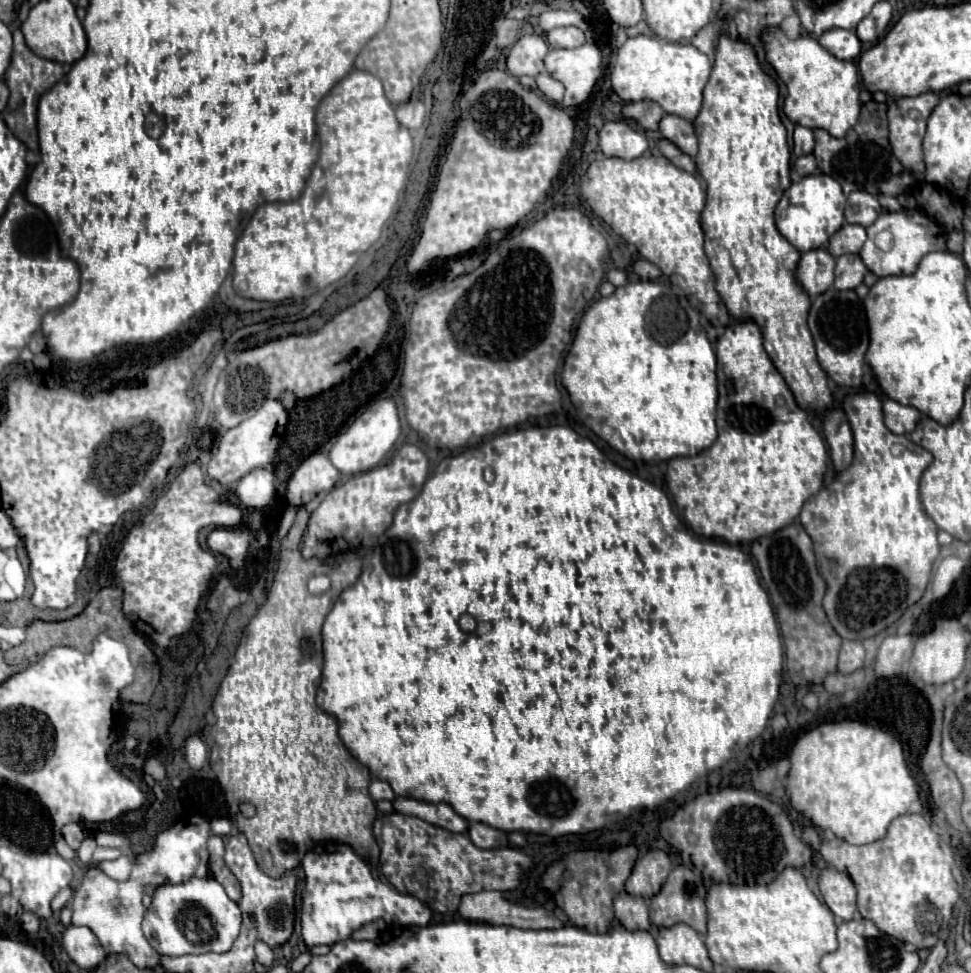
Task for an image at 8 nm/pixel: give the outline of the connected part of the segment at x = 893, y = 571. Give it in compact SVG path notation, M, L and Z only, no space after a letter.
M856 393L856 395L848 395L844 399L844 411L846 411L846 417L850 421L850 427L852 427L852 433L854 433L854 461L848 469L840 471L836 475L836 479L826 485L820 493L816 493L814 497L810 497L806 501L806 505L802 507L802 513L800 513L800 523L804 525L804 529L810 533L812 541L814 541L814 551L816 551L816 559L818 559L818 573L824 577L826 581L826 593L824 593L824 611L830 619L830 623L834 625L836 633L842 637L842 639L852 639L852 641L864 641L868 637L876 637L878 633L882 633L884 629L888 629L890 625L894 625L908 607L912 607L916 601L922 599L924 591L926 591L926 585L928 585L928 579L930 579L931 572L934 571L932 565L940 553L940 545L938 545L938 527L934 525L934 521L924 513L922 509L922 503L920 503L920 497L918 497L918 483L920 483L920 477L922 473L928 469L928 465L932 463L932 453L922 449L920 445L912 443L906 435L894 435L886 429L884 425L884 419L882 419L882 403L880 399L874 395L874 393Z

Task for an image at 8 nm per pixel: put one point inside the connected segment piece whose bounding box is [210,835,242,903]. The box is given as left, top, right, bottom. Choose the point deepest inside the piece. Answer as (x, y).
(217, 868)

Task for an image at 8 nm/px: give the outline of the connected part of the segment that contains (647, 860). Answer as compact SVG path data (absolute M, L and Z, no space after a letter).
M648 851L636 861L632 875L626 881L626 893L634 897L652 899L664 885L672 871L672 863L664 851Z

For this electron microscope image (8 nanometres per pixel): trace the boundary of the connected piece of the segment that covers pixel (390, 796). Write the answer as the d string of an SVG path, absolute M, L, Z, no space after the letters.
M374 779L372 783L370 783L370 795L372 795L372 799L374 801L380 801L380 799L388 799L388 801L394 801L394 791L392 791L392 787L386 783L386 781L382 781L382 779Z

